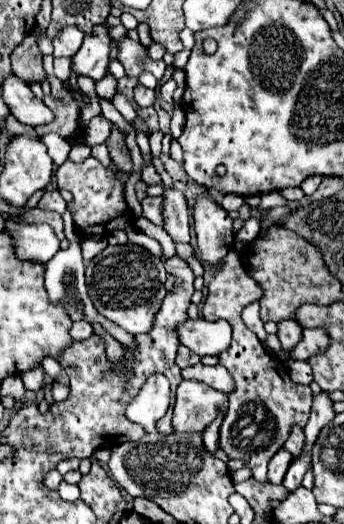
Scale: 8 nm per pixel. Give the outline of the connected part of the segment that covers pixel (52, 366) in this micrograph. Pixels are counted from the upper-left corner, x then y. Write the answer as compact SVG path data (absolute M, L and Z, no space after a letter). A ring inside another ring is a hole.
M46 357L46 359L42 361L42 369L46 371L46 375L48 375L52 381L58 381L60 373L64 371L62 365L60 365L56 359L52 359L52 357Z

